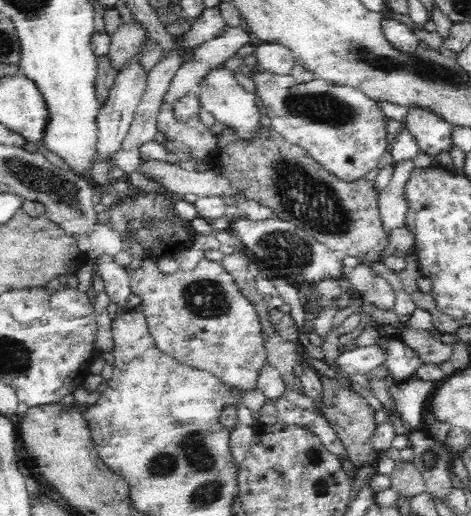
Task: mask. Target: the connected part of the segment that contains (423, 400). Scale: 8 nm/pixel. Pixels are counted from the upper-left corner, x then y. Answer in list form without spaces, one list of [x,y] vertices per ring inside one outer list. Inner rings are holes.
[[[412,377],[404,383],[394,383],[389,387],[389,399],[402,421],[408,424],[410,431],[424,430],[424,411],[433,395],[435,382],[422,381]]]

